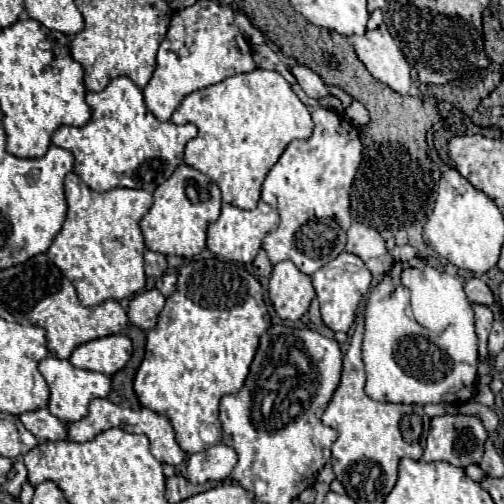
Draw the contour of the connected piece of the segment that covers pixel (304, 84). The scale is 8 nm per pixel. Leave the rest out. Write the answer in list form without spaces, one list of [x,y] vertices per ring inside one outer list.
[[[296,65],[296,67],[292,67],[292,75],[296,77],[298,85],[306,91],[308,97],[312,97],[312,99],[328,97],[328,89],[326,89],[324,81],[322,81],[314,71],[310,71],[308,67],[304,67],[304,65]]]

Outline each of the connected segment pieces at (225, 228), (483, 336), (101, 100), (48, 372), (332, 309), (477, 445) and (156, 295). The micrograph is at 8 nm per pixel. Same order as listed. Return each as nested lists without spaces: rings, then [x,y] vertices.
[[[260,201],[258,207],[252,211],[244,211],[244,209],[238,209],[234,205],[222,205],[220,217],[214,223],[210,223],[210,227],[208,227],[206,245],[212,253],[222,255],[228,261],[250,263],[256,257],[256,253],[260,251],[262,239],[270,231],[274,231],[276,227],[278,227],[278,211],[272,209],[270,205],[266,205],[264,201]]]
[[[472,305],[474,309],[474,321],[476,321],[476,335],[480,339],[478,355],[480,359],[488,359],[488,333],[492,327],[492,311],[486,305]]]
[[[116,77],[100,93],[88,93],[92,117],[84,127],[58,127],[52,143],[74,153],[76,175],[94,191],[132,187],[154,191],[184,159],[184,145],[198,135],[196,125],[158,121],[144,105],[142,91],[128,79]]]
[[[46,357],[38,363],[38,371],[44,375],[48,387],[50,387],[50,401],[48,401],[48,411],[66,421],[80,421],[86,413],[88,413],[88,405],[92,399],[96,397],[106,397],[112,389],[110,377],[96,373],[96,371],[86,371],[86,369],[78,369],[74,367],[70,361],[66,359],[56,359],[56,357]]]
[[[340,253],[334,261],[322,265],[312,275],[312,283],[316,289],[316,297],[320,301],[320,313],[322,313],[324,325],[330,327],[332,331],[348,333],[348,329],[354,323],[356,309],[358,309],[360,301],[364,299],[364,295],[368,293],[370,283],[372,283],[372,275],[366,269],[366,265],[362,263],[362,259],[358,259],[356,255],[350,255],[350,253]]]
[[[448,413],[440,415],[440,417],[432,417],[422,461],[446,461],[446,463],[462,467],[462,469],[468,465],[476,465],[482,459],[486,439],[488,439],[488,431],[484,429],[480,417],[448,415]]]
[[[150,289],[144,293],[138,293],[130,299],[128,305],[128,319],[138,329],[152,329],[158,323],[158,313],[164,307],[164,295],[158,289]]]

